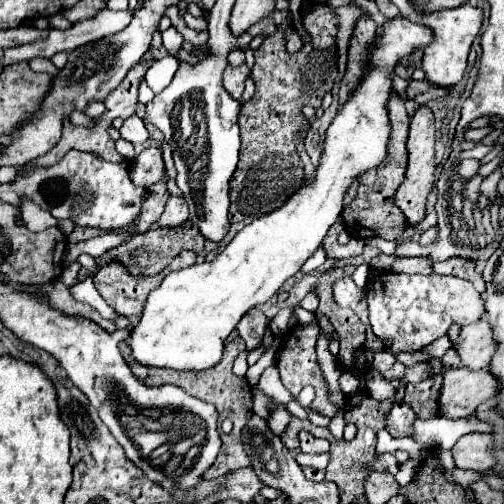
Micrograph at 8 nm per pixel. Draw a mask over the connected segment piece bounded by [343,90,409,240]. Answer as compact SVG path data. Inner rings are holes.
M391 90L391 100L387 102L387 112L391 118L391 142L389 142L389 150L387 150L387 160L383 160L383 164L379 164L379 168L375 168L371 172L363 172L363 176L359 176L359 188L357 188L359 196L355 196L351 206L343 210L345 228L355 238L381 236L385 240L399 240L403 236L405 216L395 206L393 196L395 196L397 186L405 178L405 168L407 168L405 142L407 142L407 132L409 132L409 116L403 108L401 96L395 90Z

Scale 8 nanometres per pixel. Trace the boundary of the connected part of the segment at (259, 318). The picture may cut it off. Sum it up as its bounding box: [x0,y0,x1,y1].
[237,308,267,350]

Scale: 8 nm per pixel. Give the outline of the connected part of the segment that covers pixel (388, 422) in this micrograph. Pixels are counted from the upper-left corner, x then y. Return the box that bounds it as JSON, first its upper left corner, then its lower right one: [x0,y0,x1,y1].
[385,400,417,438]

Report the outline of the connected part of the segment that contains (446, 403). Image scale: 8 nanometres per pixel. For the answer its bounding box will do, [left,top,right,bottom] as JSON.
[439,366,497,420]

